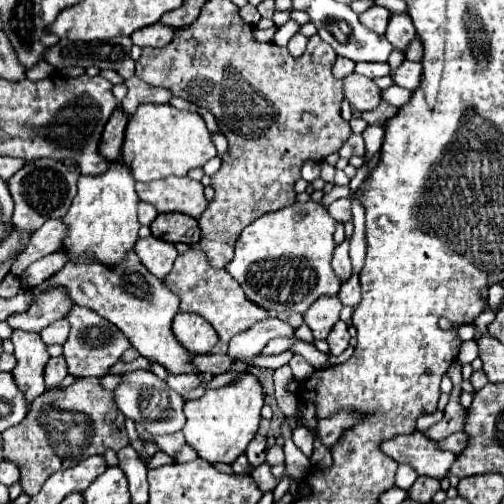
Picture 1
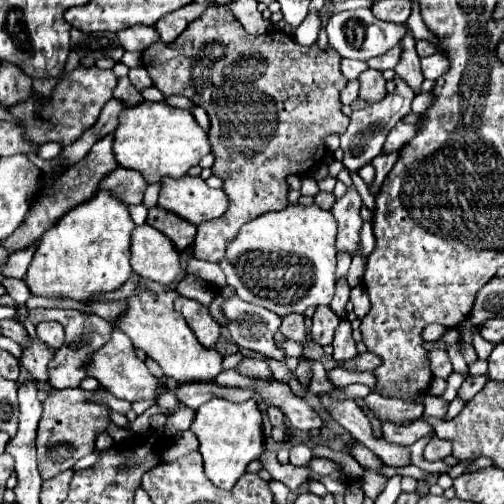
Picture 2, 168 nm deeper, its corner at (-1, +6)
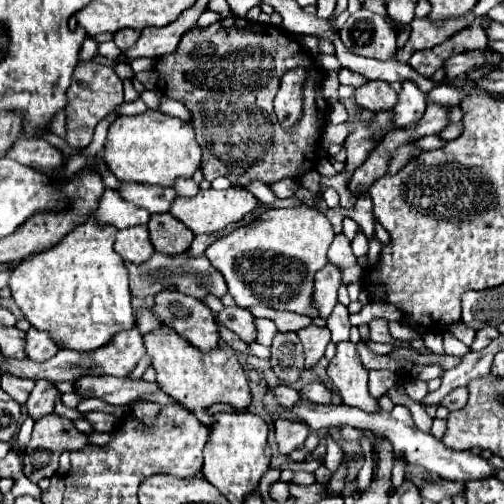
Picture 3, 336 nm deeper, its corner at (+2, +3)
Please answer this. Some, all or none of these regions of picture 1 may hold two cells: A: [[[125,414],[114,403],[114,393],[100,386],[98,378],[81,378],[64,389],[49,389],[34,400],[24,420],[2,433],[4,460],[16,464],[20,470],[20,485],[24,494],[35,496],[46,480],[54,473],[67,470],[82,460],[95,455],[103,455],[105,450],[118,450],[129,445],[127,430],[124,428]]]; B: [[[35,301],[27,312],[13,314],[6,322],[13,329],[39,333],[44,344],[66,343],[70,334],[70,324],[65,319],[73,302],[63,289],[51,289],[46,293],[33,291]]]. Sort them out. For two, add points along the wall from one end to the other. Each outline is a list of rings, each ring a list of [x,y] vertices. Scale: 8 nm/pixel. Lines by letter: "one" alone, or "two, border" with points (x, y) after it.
A: one
B: two, border (64, 319), (51, 321), (38, 332)

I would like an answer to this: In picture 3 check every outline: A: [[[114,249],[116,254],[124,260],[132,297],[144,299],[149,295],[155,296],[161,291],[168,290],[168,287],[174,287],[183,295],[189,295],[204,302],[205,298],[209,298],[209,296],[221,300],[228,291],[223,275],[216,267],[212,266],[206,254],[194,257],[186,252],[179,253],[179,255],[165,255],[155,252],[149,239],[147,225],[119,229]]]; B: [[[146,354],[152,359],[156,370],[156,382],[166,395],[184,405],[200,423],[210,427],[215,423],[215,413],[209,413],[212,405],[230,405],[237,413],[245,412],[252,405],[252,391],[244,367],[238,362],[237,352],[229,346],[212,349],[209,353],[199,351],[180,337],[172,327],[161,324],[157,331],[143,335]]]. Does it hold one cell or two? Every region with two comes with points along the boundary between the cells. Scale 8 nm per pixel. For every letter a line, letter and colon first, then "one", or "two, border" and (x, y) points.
A: two, border (154, 251), (149, 257), (137, 264), (124, 260)
B: one

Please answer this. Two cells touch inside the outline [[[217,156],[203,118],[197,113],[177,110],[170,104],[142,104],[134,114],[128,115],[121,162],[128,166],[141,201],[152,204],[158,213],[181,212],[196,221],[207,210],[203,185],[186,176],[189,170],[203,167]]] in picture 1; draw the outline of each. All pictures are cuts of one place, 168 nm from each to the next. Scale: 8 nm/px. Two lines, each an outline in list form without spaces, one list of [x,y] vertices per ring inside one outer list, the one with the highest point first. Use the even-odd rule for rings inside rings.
[[[142,104],[134,114],[128,115],[124,143],[121,148],[121,162],[128,166],[135,182],[153,182],[168,176],[184,177],[189,170],[203,167],[208,160],[217,156],[217,150],[212,142],[203,118],[197,113],[177,110],[170,104]]]
[[[168,176],[153,182],[137,182],[135,190],[141,201],[152,204],[158,213],[181,212],[196,221],[207,210],[203,185],[188,176]]]

